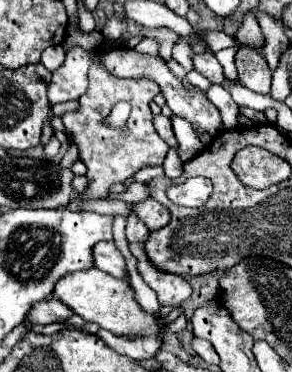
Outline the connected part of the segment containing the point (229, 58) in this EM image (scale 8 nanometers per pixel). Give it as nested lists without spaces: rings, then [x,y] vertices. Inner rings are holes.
[[[231,47],[231,49],[221,49],[221,51],[217,51],[217,53],[215,53],[215,57],[219,59],[219,63],[221,63],[221,67],[223,67],[223,71],[225,71],[227,79],[237,79],[235,53],[237,53],[237,49],[235,49],[235,47]]]

